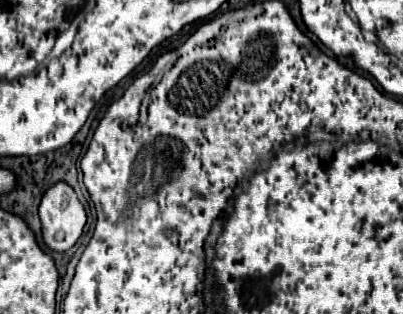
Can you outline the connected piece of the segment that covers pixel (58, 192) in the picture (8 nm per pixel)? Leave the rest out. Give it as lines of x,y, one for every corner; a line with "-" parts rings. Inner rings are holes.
65,182
55,184
43,194
39,218
43,242
53,252
71,250
85,226
85,210
73,188

